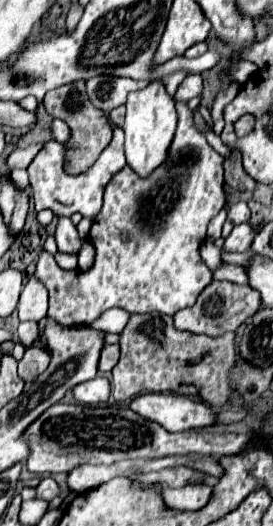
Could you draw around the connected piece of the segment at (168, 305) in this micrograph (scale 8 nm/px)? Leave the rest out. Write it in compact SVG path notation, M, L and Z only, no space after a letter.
M176 101L178 109L178 129L168 153L166 167L156 169L152 181L140 179L132 169L124 167L118 171L106 187L102 213L96 215L90 229L90 243L96 249L96 263L90 271L82 273L78 269L64 271L58 267L54 257L48 251L40 253L36 263L36 277L50 291L48 317L58 321L64 327L72 325L90 325L106 309L120 307L128 313L166 313L174 315L178 309L184 309L196 301L200 291L212 281L212 271L200 259L200 245L206 239L208 221L226 205L224 199L224 167L222 155L218 155L206 141L206 137L194 125L194 113L186 103Z

